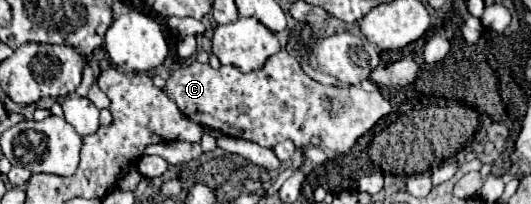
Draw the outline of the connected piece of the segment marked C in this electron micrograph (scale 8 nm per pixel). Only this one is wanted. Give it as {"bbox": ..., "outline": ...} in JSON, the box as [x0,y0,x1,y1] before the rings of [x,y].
{"bbox":[164,50,390,154],"outline":[[[286,50],[274,54],[262,70],[250,74],[242,74],[234,66],[214,70],[192,62],[170,74],[164,92],[200,126],[216,128],[226,136],[246,138],[266,148],[274,148],[284,140],[306,146],[312,136],[320,136],[326,148],[346,154],[362,134],[390,112],[390,102],[380,92],[364,92],[354,86],[336,88],[312,80]]]}

